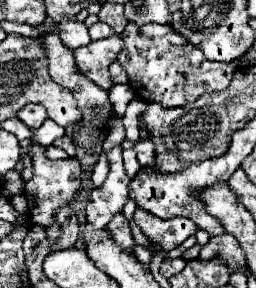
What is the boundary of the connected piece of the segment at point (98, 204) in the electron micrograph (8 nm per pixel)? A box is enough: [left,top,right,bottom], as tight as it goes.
[87,146,129,228]

